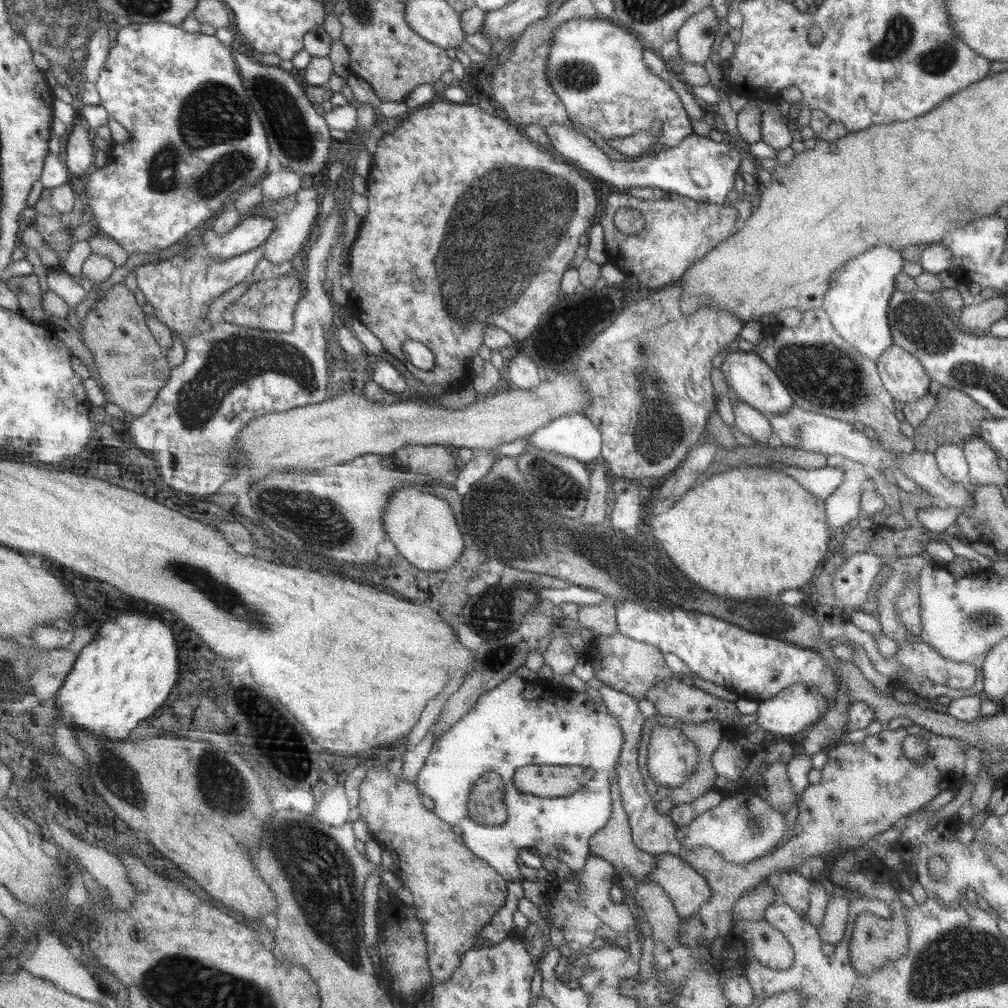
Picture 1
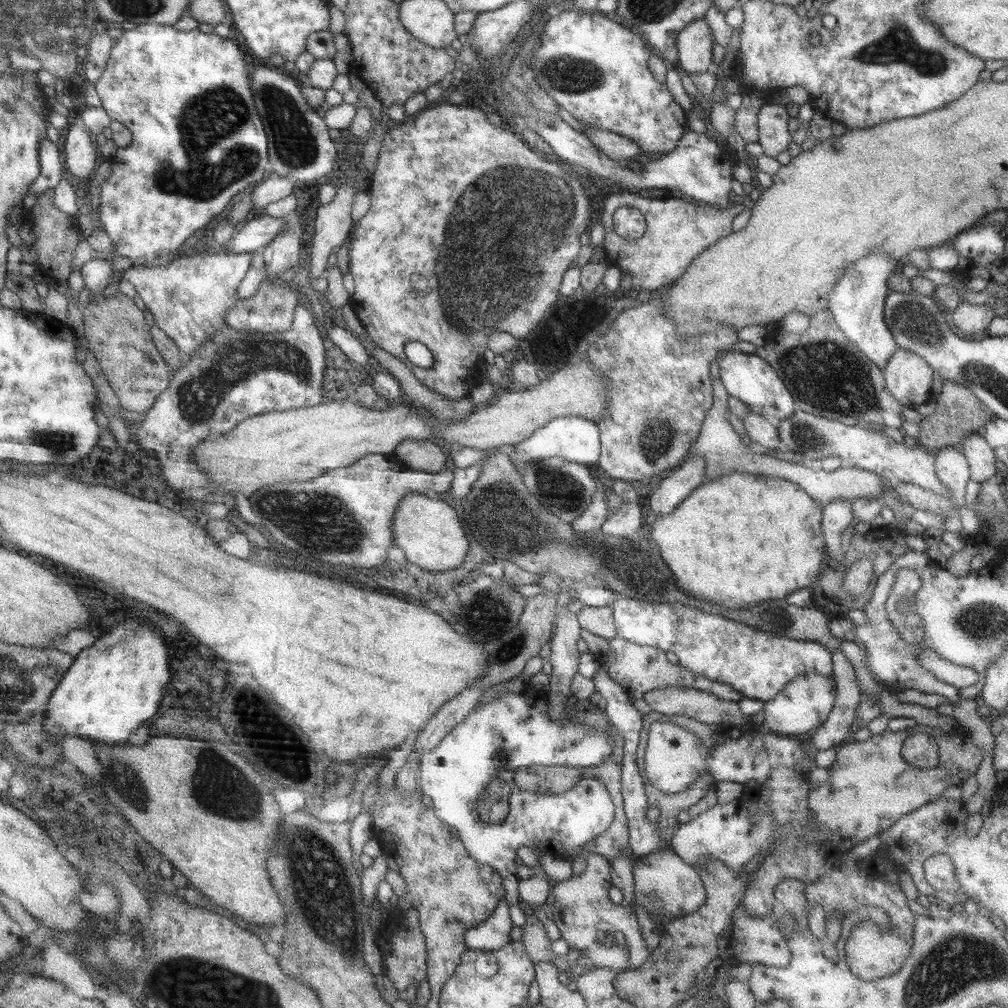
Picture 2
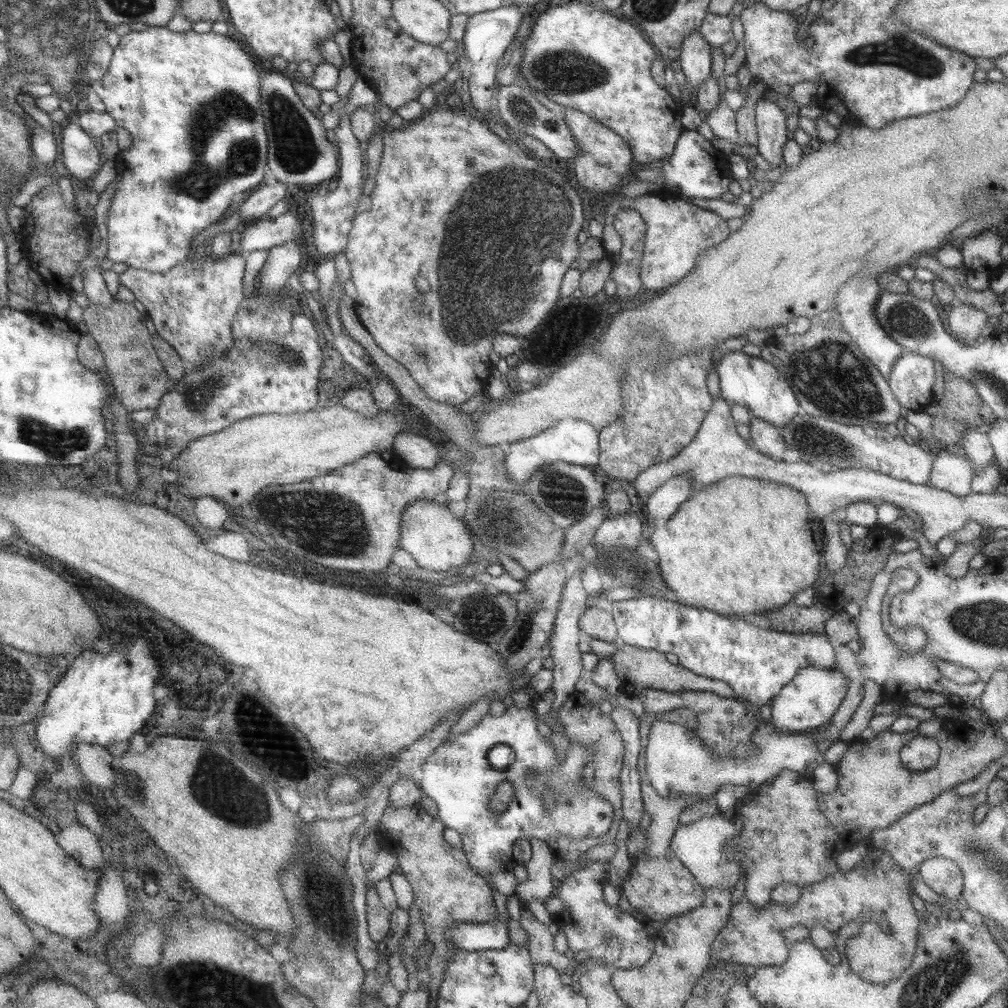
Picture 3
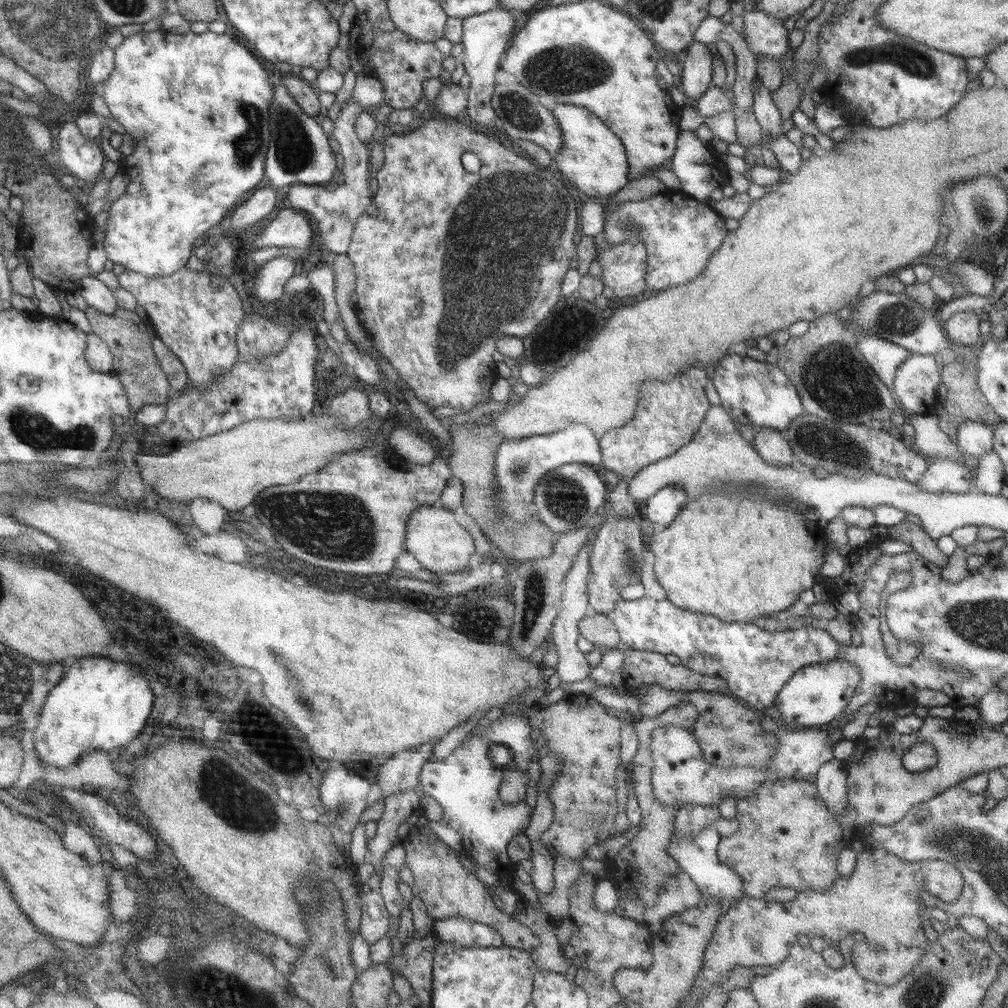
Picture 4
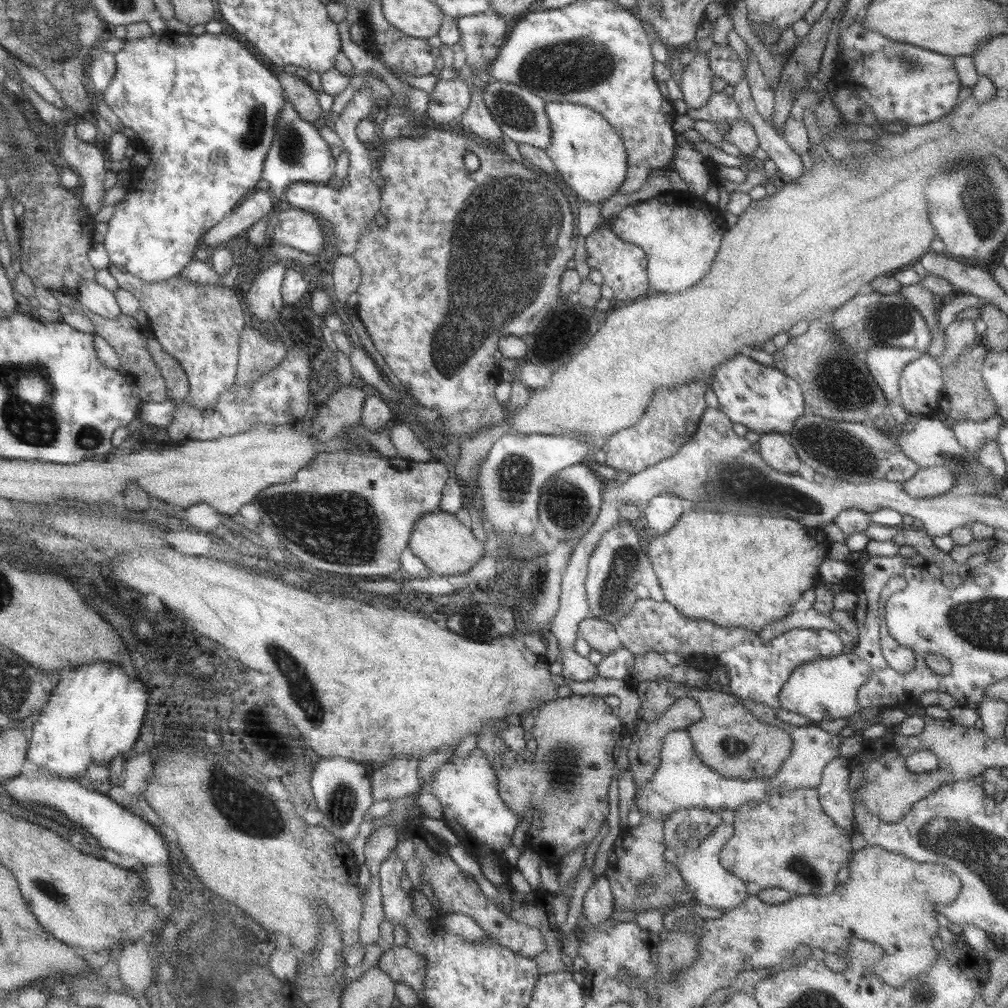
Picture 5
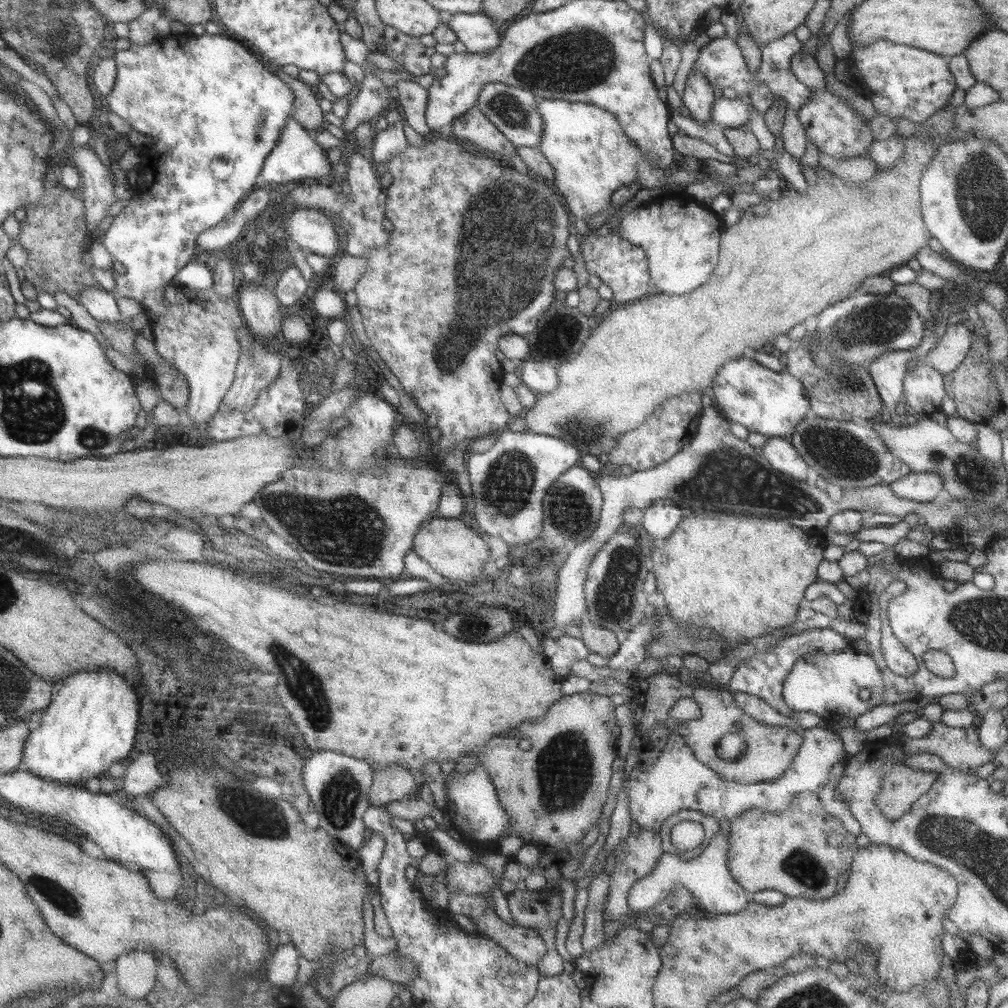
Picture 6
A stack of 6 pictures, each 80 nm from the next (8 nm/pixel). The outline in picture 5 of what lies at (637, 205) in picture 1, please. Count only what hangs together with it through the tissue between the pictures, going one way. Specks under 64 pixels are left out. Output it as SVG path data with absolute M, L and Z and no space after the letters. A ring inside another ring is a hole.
M678 190L663 192L649 200L630 204L620 210L607 225L621 240L643 249L647 259L648 286L657 292L681 292L697 284L709 272L721 237L728 229L723 215L715 206L707 204L693 192Z

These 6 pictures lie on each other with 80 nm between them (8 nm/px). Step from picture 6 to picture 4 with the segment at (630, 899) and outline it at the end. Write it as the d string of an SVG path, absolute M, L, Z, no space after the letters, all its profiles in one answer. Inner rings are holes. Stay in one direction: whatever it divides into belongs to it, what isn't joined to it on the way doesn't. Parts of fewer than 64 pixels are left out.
M719 817L715 822L696 832L693 836L680 836L670 839L667 854L677 863L677 866L688 874L695 883L697 890L713 901L731 900L737 902L744 895L741 877L728 866L718 862L716 847L722 838L729 836L736 828L738 822L735 818L725 820Z

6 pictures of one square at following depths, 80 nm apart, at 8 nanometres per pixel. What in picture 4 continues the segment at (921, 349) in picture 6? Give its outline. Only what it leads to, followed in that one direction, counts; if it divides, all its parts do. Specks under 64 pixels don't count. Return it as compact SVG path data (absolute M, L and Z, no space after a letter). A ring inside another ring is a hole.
M861 330L855 334L855 342L857 342L862 357L867 361L867 365L871 367L873 373L893 392L895 371L910 355L910 352L902 346L887 342L875 334Z

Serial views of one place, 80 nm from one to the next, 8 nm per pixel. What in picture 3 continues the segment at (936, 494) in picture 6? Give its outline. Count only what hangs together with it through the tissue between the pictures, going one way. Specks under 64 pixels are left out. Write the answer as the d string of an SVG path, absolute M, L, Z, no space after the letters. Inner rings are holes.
M955 447L939 450L934 453L934 461L930 468L927 484L931 488L962 497L970 492L975 468Z

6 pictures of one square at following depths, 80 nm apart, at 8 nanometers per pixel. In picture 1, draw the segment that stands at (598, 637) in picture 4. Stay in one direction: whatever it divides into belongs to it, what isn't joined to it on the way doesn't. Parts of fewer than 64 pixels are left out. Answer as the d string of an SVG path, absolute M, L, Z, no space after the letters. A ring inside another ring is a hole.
M605 599L599 604L579 607L576 612L578 628L588 629L595 636L613 636L616 632L614 603Z

